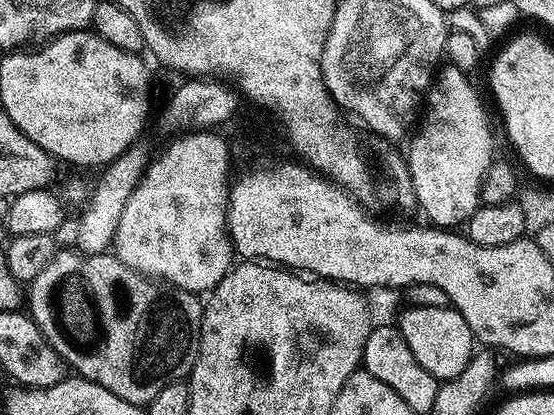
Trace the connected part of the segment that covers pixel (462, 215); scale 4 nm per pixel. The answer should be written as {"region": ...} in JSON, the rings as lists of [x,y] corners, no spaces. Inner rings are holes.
{"region":[[[444,67],[437,72],[432,87],[426,94],[426,104],[418,121],[420,130],[413,135],[412,142],[406,148],[408,170],[416,192],[416,205],[424,208],[425,215],[432,220],[429,222],[436,227],[460,227],[476,214],[482,204],[480,188],[494,160],[488,113],[480,102],[479,91],[472,86],[472,80],[469,74],[460,69]]]}

